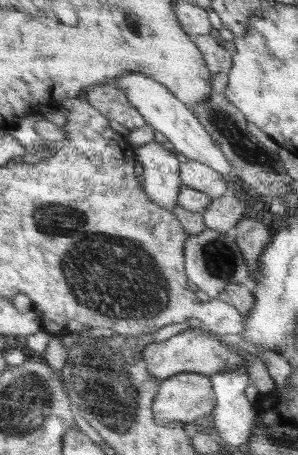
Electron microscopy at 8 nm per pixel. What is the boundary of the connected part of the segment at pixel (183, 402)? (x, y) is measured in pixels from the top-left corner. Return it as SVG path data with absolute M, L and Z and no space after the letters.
M189 372L174 374L160 382L159 390L151 405L151 411L153 411L153 421L159 426L171 427L174 426L174 422L186 424L211 414L215 405L216 396L209 377Z

